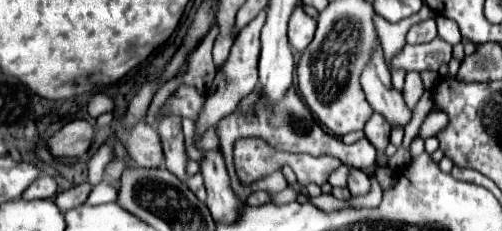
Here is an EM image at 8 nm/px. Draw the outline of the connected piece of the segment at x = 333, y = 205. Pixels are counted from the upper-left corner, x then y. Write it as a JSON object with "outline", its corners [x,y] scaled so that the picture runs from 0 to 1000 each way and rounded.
{"outline":[[[635,844],[635,853],[620,853],[616,861],[627,896],[643,905],[643,913],[675,913],[675,905],[687,905],[691,887],[679,879],[675,861],[667,861],[663,844]]]}

